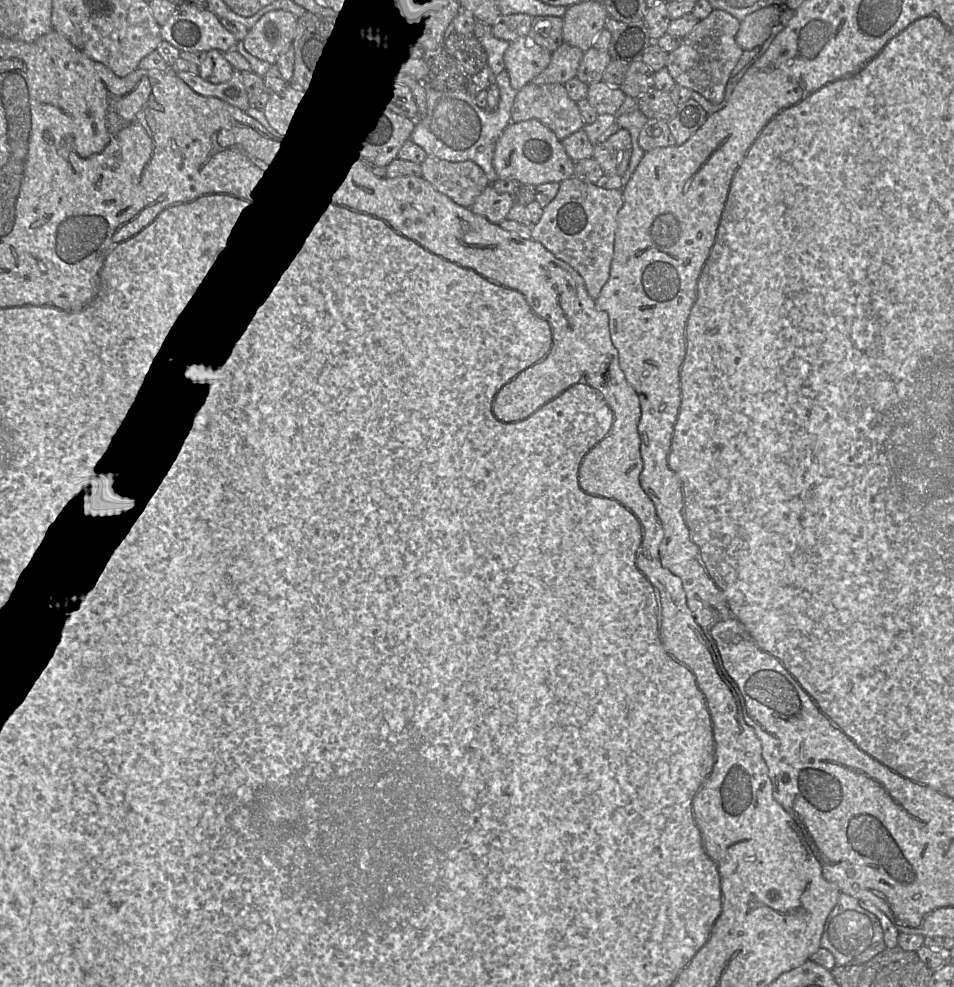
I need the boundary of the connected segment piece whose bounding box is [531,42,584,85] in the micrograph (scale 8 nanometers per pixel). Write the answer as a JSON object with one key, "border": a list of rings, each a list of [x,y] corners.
{"border":[[[565,42],[552,53],[548,67],[536,76],[531,83],[535,85],[566,84],[577,77],[584,52]]]}

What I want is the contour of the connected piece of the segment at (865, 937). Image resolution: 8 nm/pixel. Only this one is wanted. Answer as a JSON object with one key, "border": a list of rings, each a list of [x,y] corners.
{"border":[[[841,892],[836,905],[826,920],[820,947],[831,952],[835,958],[836,966],[846,966],[865,965],[883,951],[886,945],[879,919],[861,907],[858,899]]]}

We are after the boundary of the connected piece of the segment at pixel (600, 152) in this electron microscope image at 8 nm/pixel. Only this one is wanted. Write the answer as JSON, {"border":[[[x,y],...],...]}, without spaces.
{"border":[[[620,129],[605,142],[594,146],[593,158],[605,176],[623,176],[632,156],[632,141],[629,131]]]}

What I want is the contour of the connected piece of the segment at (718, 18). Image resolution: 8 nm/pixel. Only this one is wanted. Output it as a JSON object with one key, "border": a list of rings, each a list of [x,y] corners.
{"border":[[[712,10],[706,18],[698,20],[678,48],[668,53],[666,67],[676,85],[697,92],[712,103],[720,103],[731,71],[744,52],[736,42],[739,26],[740,21],[722,10]]]}

